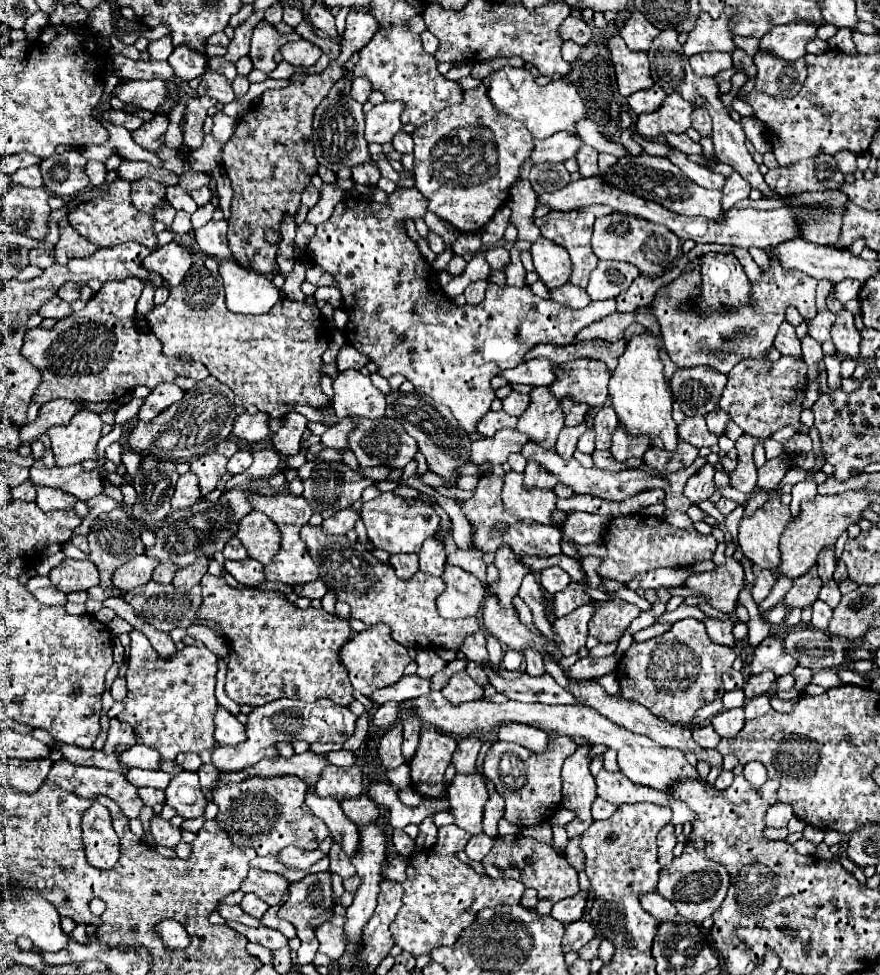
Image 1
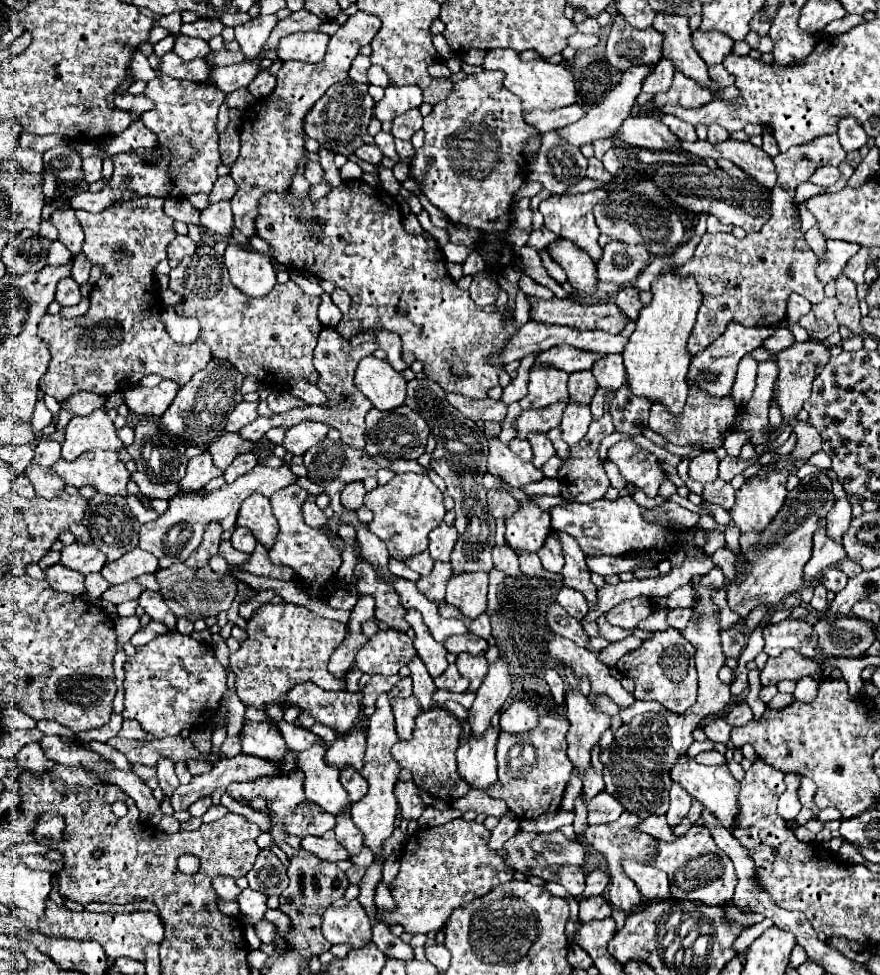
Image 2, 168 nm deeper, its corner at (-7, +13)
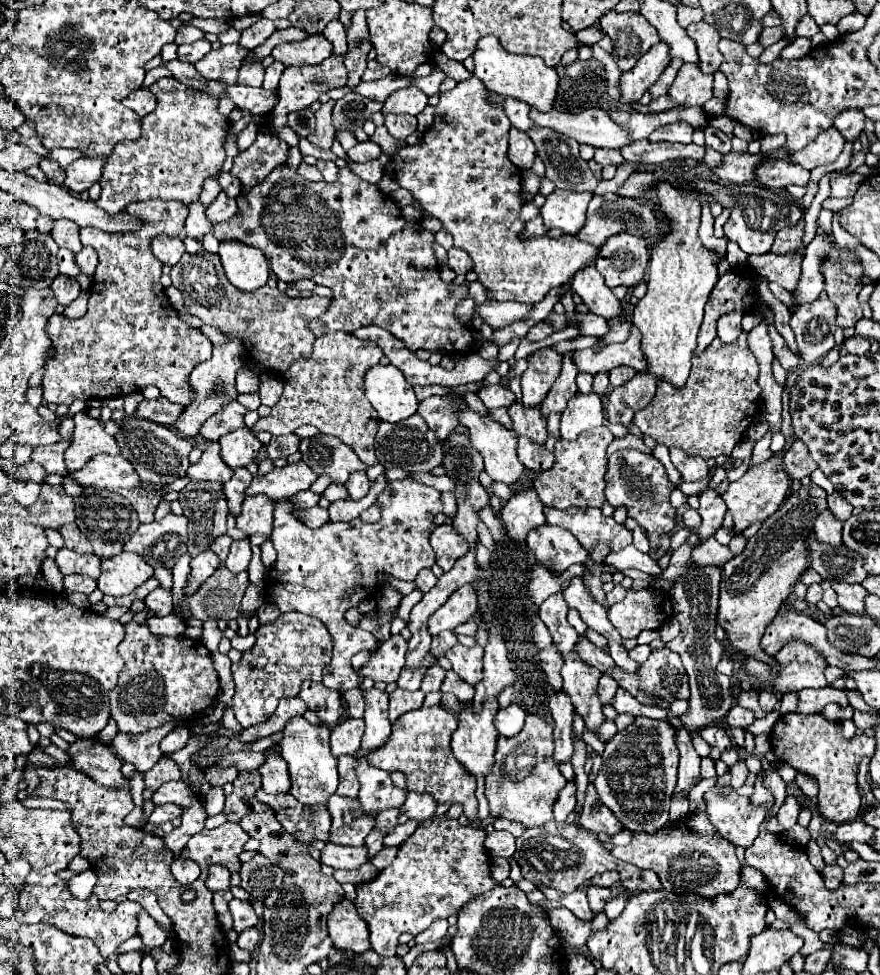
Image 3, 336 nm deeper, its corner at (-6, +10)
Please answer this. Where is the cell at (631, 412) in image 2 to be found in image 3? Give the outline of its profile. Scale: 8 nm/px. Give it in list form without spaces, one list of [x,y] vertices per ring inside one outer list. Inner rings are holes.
[[[637,373],[625,385],[613,389],[607,397],[607,421],[629,425],[639,409],[647,407],[655,395],[657,381],[651,381],[647,373]]]

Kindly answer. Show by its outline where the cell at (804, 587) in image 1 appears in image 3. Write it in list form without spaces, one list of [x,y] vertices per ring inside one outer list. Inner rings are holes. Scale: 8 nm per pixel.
[[[823,511],[815,523],[817,523],[815,537],[819,543],[827,543],[831,547],[841,545],[841,521],[835,521],[835,517],[831,517],[829,511]]]

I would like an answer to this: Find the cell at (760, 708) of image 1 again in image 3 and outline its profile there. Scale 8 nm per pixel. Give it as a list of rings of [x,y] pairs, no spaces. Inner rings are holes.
[[[763,689],[761,695],[759,695],[759,705],[765,713],[773,711],[775,709],[775,703],[777,703],[777,695],[771,691],[771,689]]]

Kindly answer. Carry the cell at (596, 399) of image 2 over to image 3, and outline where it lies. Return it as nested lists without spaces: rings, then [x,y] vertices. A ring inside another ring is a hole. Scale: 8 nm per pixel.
[[[597,373],[597,375],[595,375],[595,381],[593,381],[593,391],[595,391],[599,397],[603,397],[603,395],[607,393],[607,389],[609,389],[607,373]]]

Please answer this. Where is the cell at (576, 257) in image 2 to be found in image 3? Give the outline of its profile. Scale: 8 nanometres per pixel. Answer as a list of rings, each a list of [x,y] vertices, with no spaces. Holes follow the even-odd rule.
[[[595,267],[579,269],[571,279],[571,289],[583,299],[591,313],[597,313],[605,319],[623,319],[619,299],[611,293]]]

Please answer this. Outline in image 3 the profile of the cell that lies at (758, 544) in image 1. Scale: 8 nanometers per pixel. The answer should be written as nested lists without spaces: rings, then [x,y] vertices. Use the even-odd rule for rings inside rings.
[[[773,455],[765,463],[755,465],[755,467],[749,467],[747,473],[739,481],[731,483],[729,489],[723,493],[723,499],[727,503],[727,509],[733,515],[733,531],[735,533],[741,533],[749,525],[753,525],[755,521],[761,523],[767,517],[771,517],[779,509],[779,505],[783,503],[783,499],[787,497],[789,485],[791,485],[791,479],[789,479],[789,475],[783,469],[781,455]]]

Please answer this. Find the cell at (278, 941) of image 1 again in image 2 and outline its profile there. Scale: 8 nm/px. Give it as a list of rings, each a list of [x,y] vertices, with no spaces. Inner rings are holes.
[[[260,920],[260,922],[256,922],[254,924],[254,930],[256,930],[256,936],[264,942],[264,944],[270,944],[272,940],[274,940],[274,936],[276,936],[276,928],[274,928],[274,924],[270,924],[268,920]]]

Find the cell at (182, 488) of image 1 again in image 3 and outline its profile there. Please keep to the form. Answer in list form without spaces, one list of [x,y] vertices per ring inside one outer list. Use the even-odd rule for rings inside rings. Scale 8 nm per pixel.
[[[209,443],[209,447],[203,451],[201,459],[187,469],[187,477],[193,483],[227,483],[231,479],[233,471],[227,469],[223,459],[219,457],[219,443]]]

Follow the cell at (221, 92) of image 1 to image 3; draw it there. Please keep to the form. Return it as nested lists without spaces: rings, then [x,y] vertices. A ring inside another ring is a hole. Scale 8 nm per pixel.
[[[249,63],[249,65],[241,65],[239,67],[239,77],[237,83],[241,85],[249,85],[249,87],[261,87],[263,83],[263,65],[261,63]]]

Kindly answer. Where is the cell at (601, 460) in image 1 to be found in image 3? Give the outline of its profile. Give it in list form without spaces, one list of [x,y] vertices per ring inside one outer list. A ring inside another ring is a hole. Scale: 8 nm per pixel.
[[[623,449],[609,457],[609,467],[605,473],[605,495],[613,507],[625,505],[629,515],[647,531],[649,543],[655,547],[659,535],[669,533],[675,527],[675,507],[669,503],[669,479],[663,465],[653,457],[637,449]]]

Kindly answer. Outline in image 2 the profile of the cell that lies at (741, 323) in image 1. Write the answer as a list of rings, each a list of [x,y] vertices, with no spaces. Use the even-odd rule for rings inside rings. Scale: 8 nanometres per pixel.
[[[836,134],[832,136],[822,136],[816,138],[808,144],[802,146],[794,146],[784,154],[778,154],[774,158],[776,164],[776,172],[778,172],[778,182],[772,188],[772,218],[766,222],[766,226],[760,232],[752,232],[746,234],[746,238],[734,238],[732,234],[704,234],[702,242],[698,244],[694,256],[680,266],[680,274],[682,276],[694,276],[696,282],[700,284],[700,290],[704,294],[704,302],[700,306],[698,318],[696,318],[696,326],[690,334],[688,340],[688,352],[694,356],[700,350],[704,350],[708,344],[712,344],[712,340],[716,340],[728,326],[730,320],[738,320],[744,326],[752,326],[752,328],[762,328],[762,326],[774,326],[778,322],[782,322],[786,318],[786,298],[796,292],[804,298],[808,298],[812,304],[822,302],[824,298],[824,286],[820,284],[818,276],[816,276],[816,254],[812,252],[812,248],[808,246],[808,242],[804,240],[804,234],[800,230],[800,220],[796,214],[796,202],[794,202],[794,194],[798,184],[806,182],[810,178],[810,174],[820,168],[820,166],[838,166],[840,162],[844,162],[846,152],[842,150]]]

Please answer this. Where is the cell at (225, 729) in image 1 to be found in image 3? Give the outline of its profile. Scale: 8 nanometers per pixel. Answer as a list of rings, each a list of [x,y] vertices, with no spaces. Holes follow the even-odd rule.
[[[273,747],[265,751],[265,763],[259,767],[259,773],[263,777],[263,789],[267,793],[289,791],[291,781],[287,777],[287,763],[283,761],[283,757],[279,757],[279,753]]]

